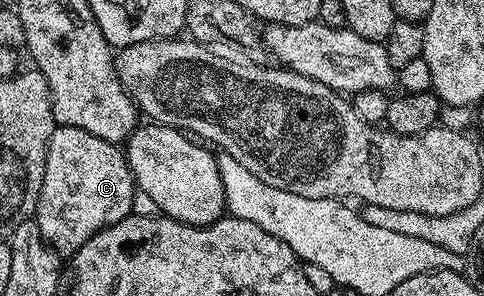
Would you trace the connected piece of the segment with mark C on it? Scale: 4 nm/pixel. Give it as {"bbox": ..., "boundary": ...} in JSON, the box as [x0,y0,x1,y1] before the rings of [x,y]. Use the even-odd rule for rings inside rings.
{"bbox":[35,126,134,256],"boundary":[[[57,126],[49,141],[35,221],[58,254],[72,256],[91,236],[133,213],[134,193],[133,171],[120,145],[99,140],[83,128]]]}

